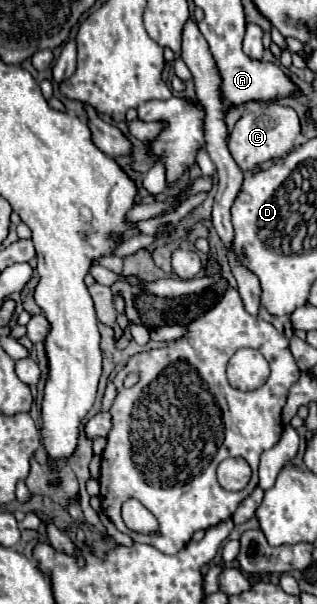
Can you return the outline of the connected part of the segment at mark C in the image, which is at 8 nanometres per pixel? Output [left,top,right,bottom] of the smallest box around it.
[230,104,300,172]

